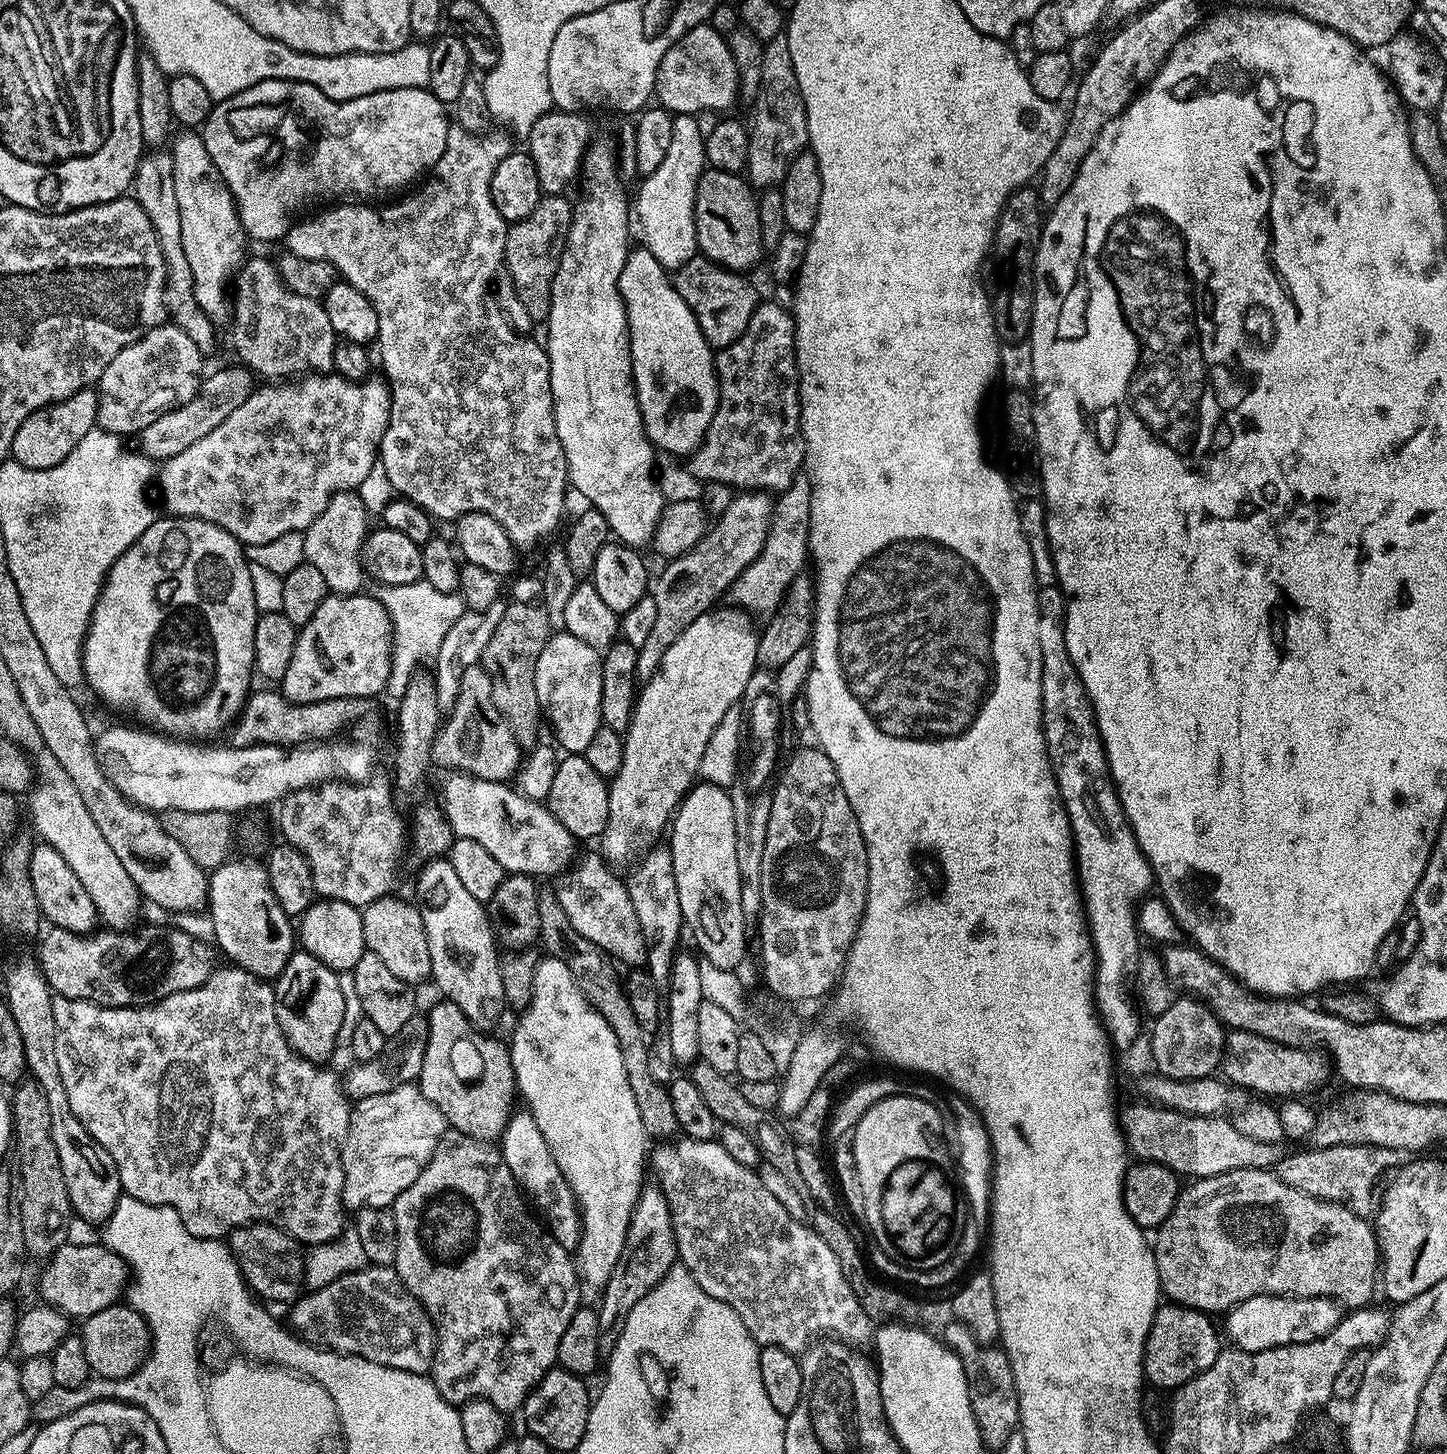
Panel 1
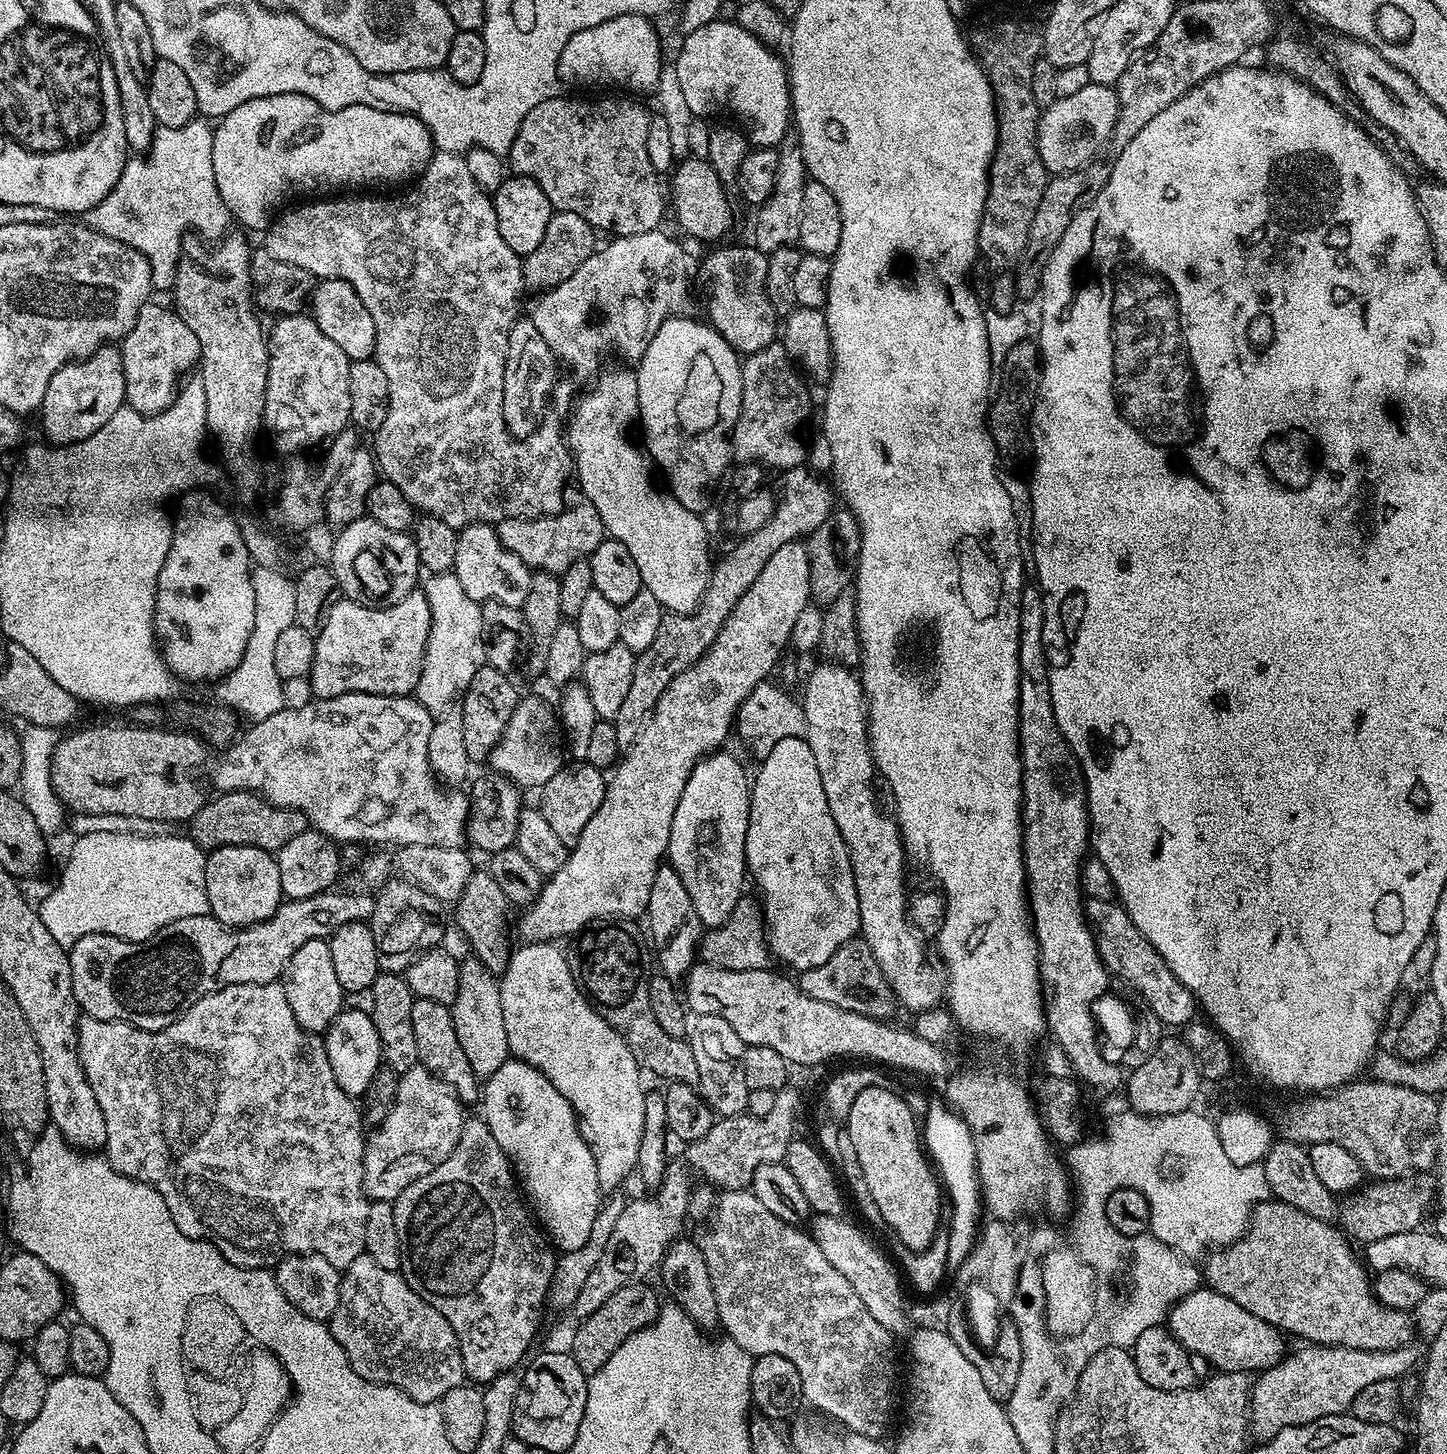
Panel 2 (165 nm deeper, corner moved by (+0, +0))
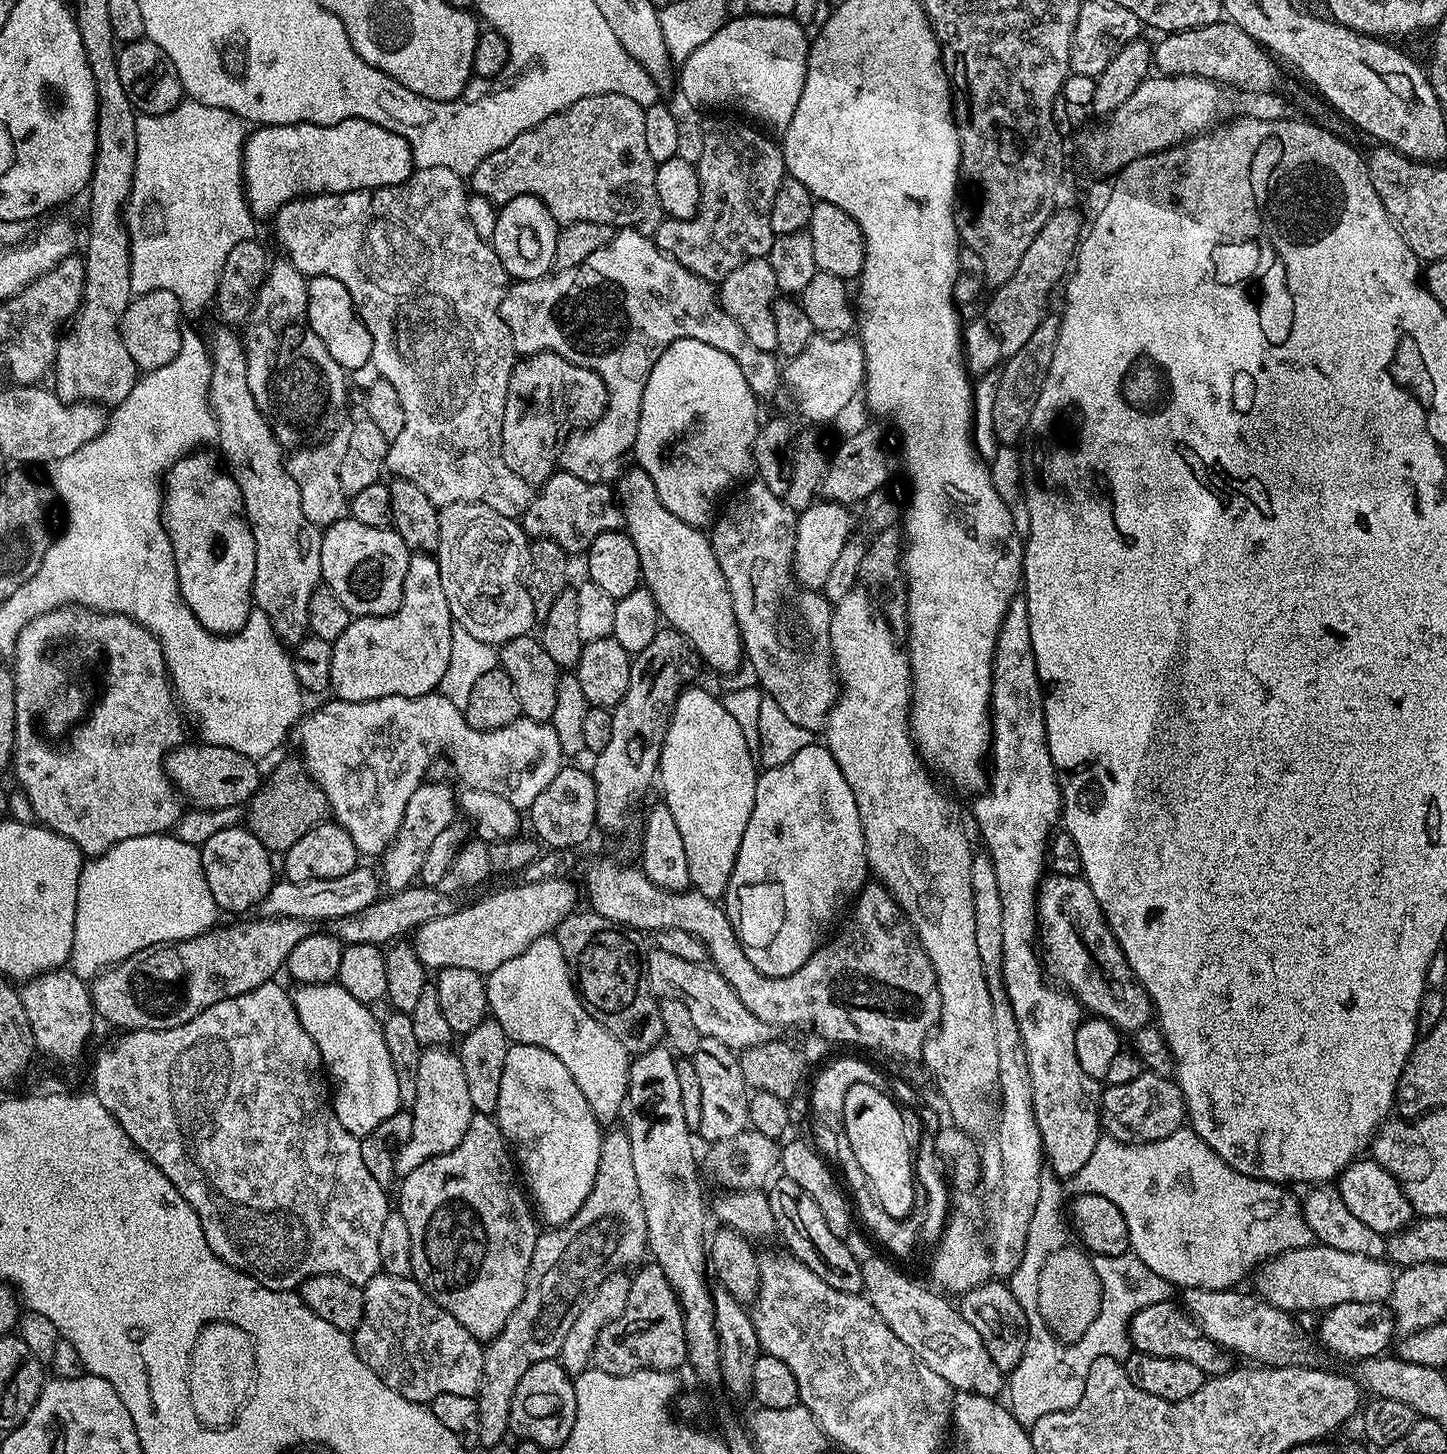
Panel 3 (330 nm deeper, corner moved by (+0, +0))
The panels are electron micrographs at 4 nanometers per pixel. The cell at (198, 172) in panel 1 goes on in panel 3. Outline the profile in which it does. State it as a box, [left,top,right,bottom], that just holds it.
[206,326,322,642]

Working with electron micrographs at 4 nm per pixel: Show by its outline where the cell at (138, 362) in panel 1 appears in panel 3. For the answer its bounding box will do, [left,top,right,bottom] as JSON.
[120,290,184,373]

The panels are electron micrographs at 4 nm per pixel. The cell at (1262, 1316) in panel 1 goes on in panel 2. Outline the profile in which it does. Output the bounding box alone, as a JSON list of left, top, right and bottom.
[1166,1286,1288,1374]

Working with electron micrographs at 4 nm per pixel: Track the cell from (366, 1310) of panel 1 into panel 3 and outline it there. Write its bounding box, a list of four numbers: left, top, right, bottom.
[352,1270,484,1404]

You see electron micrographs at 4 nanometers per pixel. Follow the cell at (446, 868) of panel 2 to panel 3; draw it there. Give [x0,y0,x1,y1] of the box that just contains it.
[262,866,378,922]

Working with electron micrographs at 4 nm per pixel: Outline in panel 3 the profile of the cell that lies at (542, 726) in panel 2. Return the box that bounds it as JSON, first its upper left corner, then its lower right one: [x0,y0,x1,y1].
[294,694,564,856]

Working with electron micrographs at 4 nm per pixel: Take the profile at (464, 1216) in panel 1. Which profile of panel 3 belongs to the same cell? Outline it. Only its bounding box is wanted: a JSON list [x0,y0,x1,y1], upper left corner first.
[398,1112,538,1342]

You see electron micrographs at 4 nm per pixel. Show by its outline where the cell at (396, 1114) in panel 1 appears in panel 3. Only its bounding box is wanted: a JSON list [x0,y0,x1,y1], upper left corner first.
[396,1046,473,1178]

